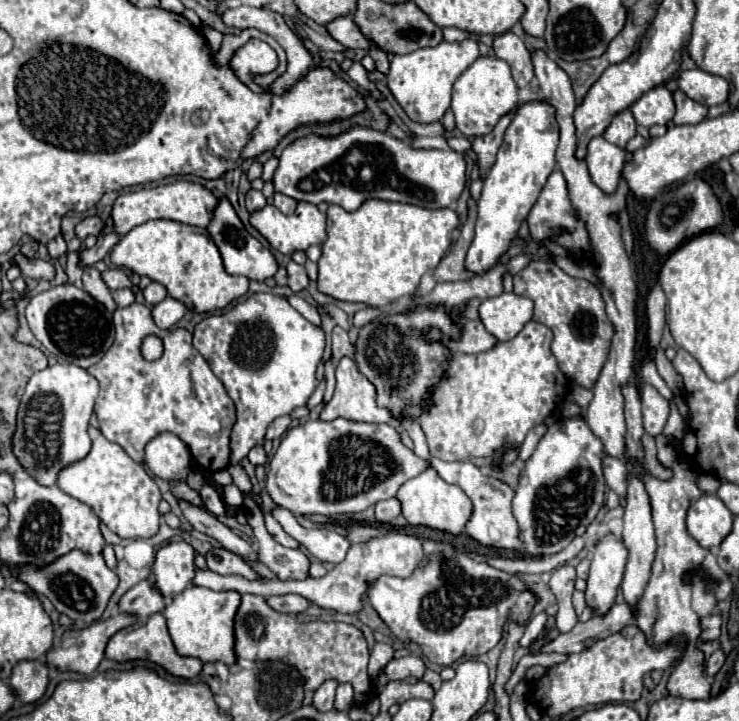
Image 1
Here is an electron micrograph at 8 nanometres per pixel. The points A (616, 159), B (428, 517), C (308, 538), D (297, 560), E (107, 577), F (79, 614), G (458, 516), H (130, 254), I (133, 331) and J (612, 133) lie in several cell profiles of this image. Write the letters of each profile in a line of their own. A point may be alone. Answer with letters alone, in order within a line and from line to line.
A
B G
C
D
E F
H
I
J

